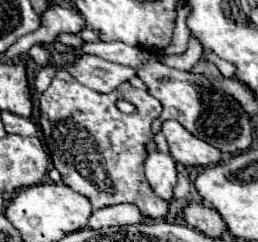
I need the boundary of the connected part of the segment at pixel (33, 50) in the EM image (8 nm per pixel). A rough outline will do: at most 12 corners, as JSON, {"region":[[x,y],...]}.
{"region":[[38,45],[30,47],[24,59],[44,65],[50,51]]}

